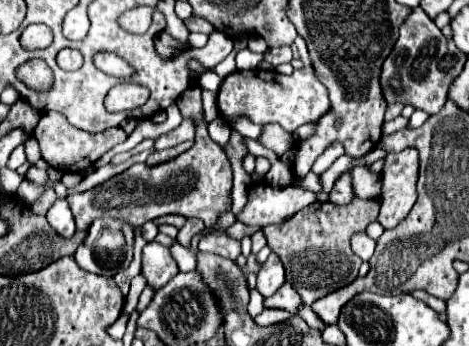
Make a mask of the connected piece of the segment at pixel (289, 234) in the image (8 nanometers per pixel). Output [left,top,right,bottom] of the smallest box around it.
[262,199,380,305]

